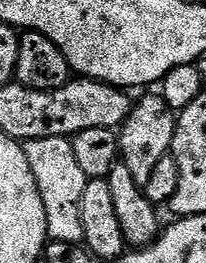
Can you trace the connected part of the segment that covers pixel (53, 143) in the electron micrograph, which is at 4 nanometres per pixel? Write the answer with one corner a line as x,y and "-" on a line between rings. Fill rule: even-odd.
45,136
41,140
22,143
25,160
33,168
33,180
41,192
41,204
45,204
47,237
51,242
83,242
83,221
81,220
81,196
85,196
88,179
77,164
71,139
61,136

